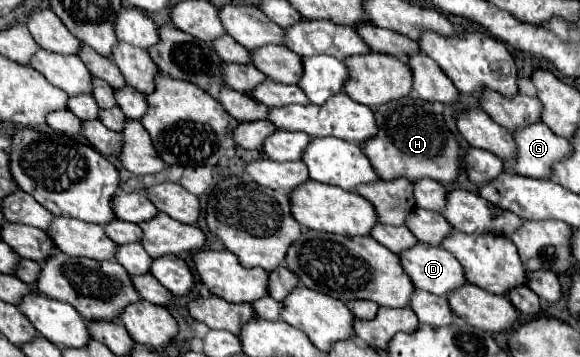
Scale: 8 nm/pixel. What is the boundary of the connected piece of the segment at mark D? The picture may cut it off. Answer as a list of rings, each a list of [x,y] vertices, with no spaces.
[[[418,242],[408,252],[402,252],[400,260],[414,286],[420,290],[448,296],[450,292],[468,284],[460,262],[440,246]]]

